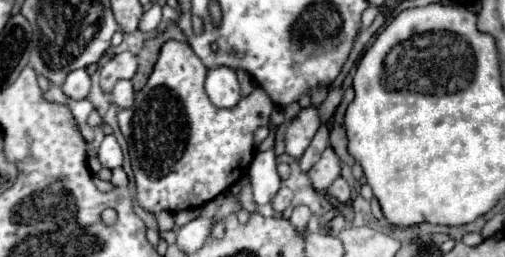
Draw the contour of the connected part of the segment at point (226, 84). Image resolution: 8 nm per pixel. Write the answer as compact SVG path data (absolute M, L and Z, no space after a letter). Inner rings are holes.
M228 66L210 68L206 74L204 86L206 86L206 94L210 96L212 104L218 108L232 108L242 98L236 72Z

